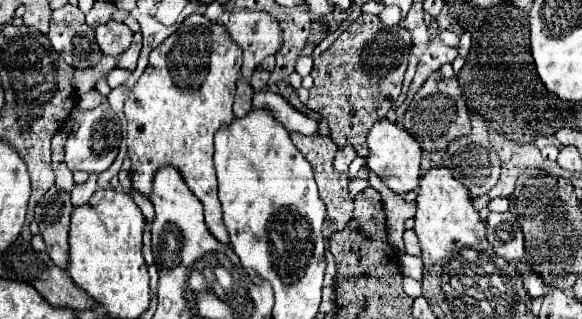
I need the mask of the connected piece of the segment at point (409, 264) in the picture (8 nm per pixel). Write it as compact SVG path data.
M402 255L400 257L400 271L402 271L402 275L408 275L408 277L412 277L416 281L422 281L422 259Z

